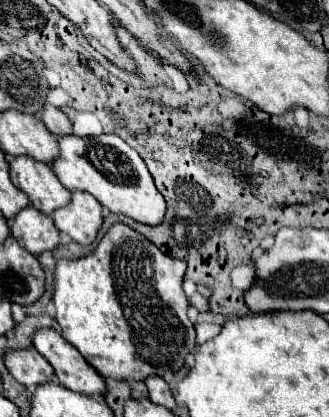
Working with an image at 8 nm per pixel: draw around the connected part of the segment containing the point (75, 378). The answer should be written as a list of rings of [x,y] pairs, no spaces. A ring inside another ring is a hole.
[[[55,329],[37,331],[33,345],[51,363],[63,387],[75,393],[83,393],[83,395],[105,395],[107,393],[105,379]]]

